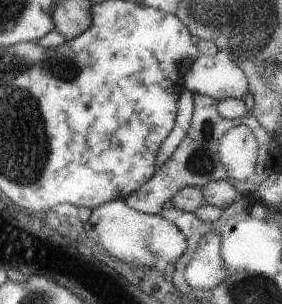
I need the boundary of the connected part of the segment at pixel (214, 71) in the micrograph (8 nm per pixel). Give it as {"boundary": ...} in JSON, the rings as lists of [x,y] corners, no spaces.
{"boundary":[[[225,49],[219,50],[214,56],[200,55],[184,74],[184,80],[187,90],[219,101],[241,99],[251,93],[248,77]]]}

